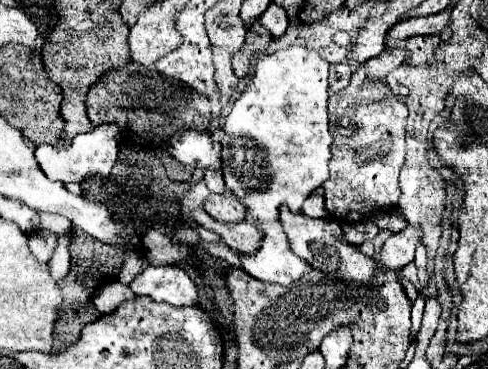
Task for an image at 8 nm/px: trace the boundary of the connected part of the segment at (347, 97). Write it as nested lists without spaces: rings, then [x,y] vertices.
[[[385,48],[379,56],[361,64],[353,72],[349,86],[329,98],[329,126],[333,136],[333,158],[329,162],[329,178],[323,184],[325,206],[329,214],[343,222],[357,222],[371,216],[375,206],[395,208],[401,188],[399,172],[405,160],[405,126],[407,106],[393,96],[385,84],[385,76],[403,66],[409,52]]]

